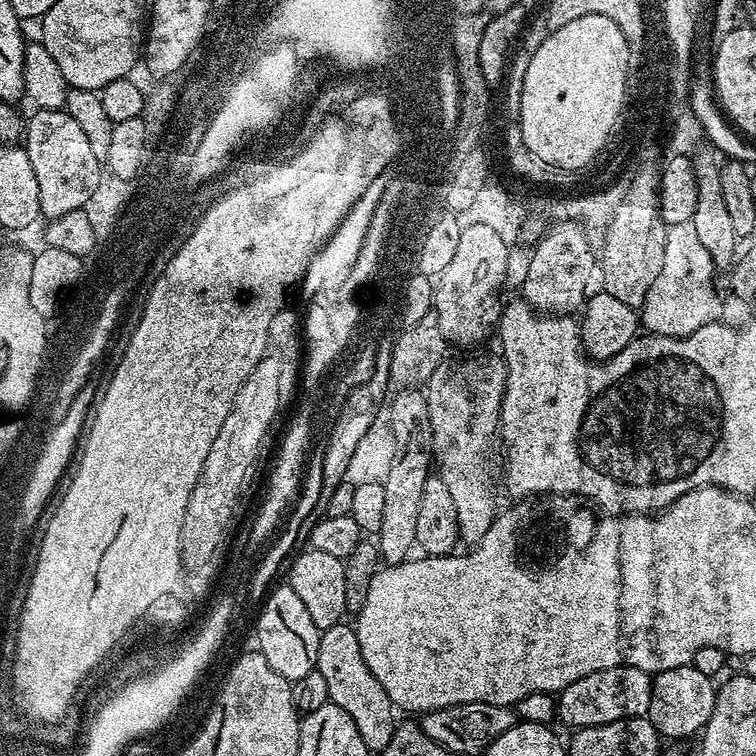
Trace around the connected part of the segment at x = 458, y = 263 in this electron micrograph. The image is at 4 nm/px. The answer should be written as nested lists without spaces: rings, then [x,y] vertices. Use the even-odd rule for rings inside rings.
[[[467,223],[461,229],[457,251],[433,287],[437,328],[447,343],[472,346],[499,325],[503,303],[498,298],[502,274],[508,270],[508,247],[501,234],[486,224]]]

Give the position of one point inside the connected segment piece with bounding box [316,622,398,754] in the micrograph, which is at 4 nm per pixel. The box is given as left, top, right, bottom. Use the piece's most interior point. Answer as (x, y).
(352, 687)

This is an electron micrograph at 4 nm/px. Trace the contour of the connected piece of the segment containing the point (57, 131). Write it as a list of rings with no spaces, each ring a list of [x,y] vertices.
[[[35,109],[27,117],[26,135],[22,147],[28,151],[30,166],[34,166],[34,175],[38,178],[38,202],[41,217],[53,220],[70,210],[78,210],[87,205],[87,200],[96,192],[100,184],[102,162],[94,154],[86,133],[67,110]]]

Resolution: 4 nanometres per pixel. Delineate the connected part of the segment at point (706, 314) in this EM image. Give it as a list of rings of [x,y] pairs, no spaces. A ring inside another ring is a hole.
[[[692,223],[670,224],[666,234],[666,256],[662,258],[660,269],[646,295],[642,297],[644,312],[642,308],[642,324],[649,333],[657,336],[689,336],[707,324],[715,324],[721,319],[720,296],[716,293],[715,276],[718,269],[706,251],[706,246],[698,239]]]

